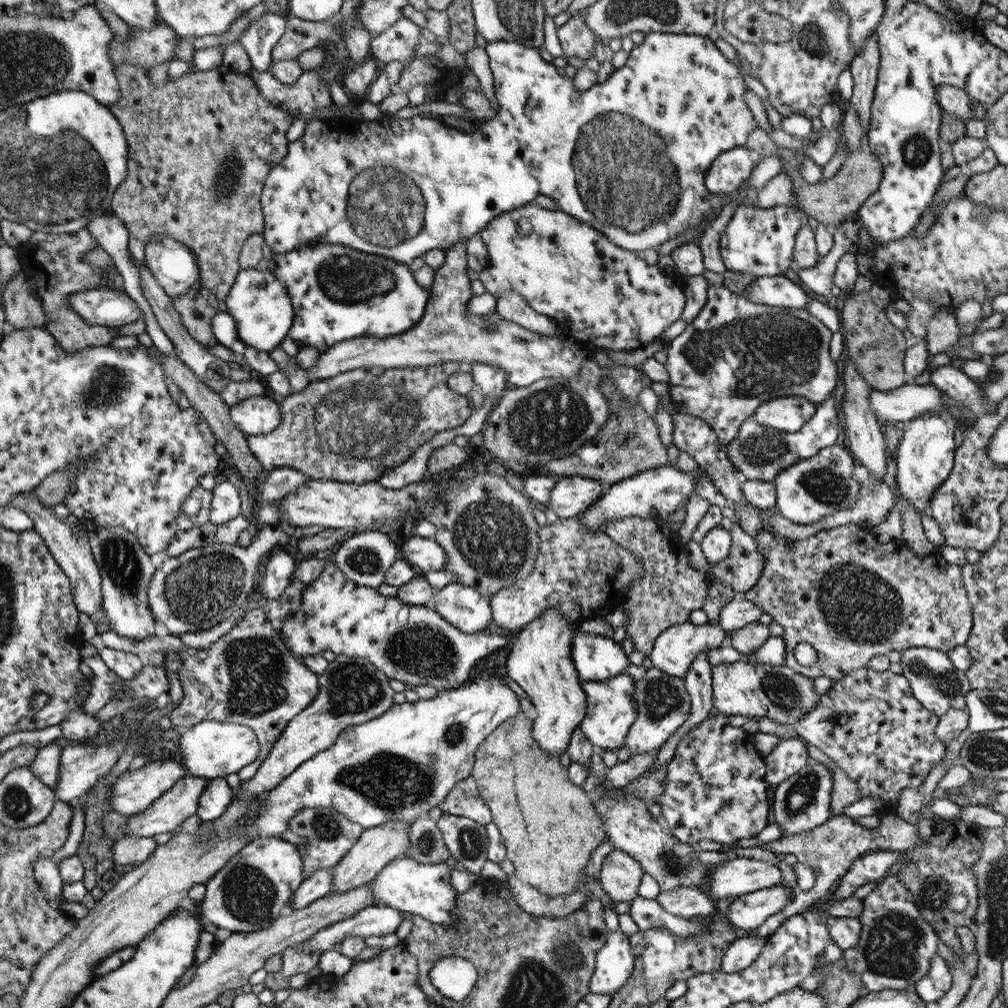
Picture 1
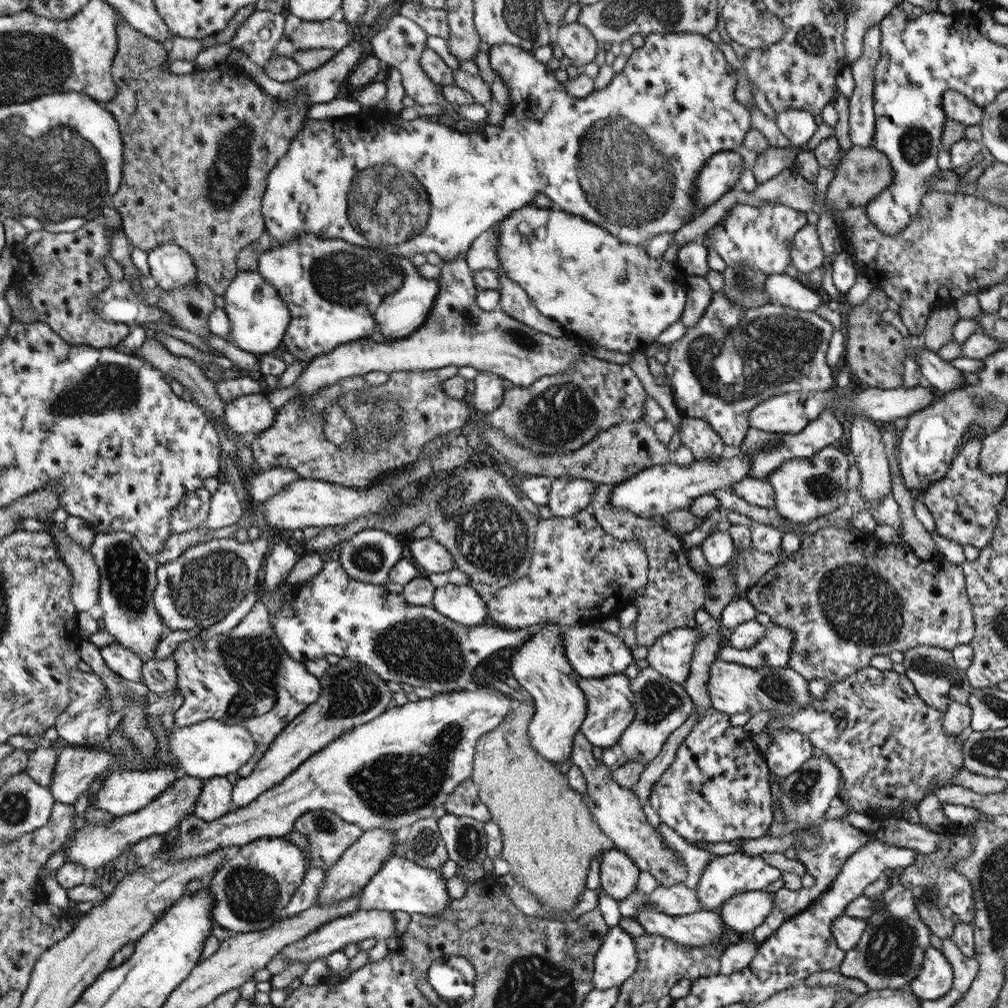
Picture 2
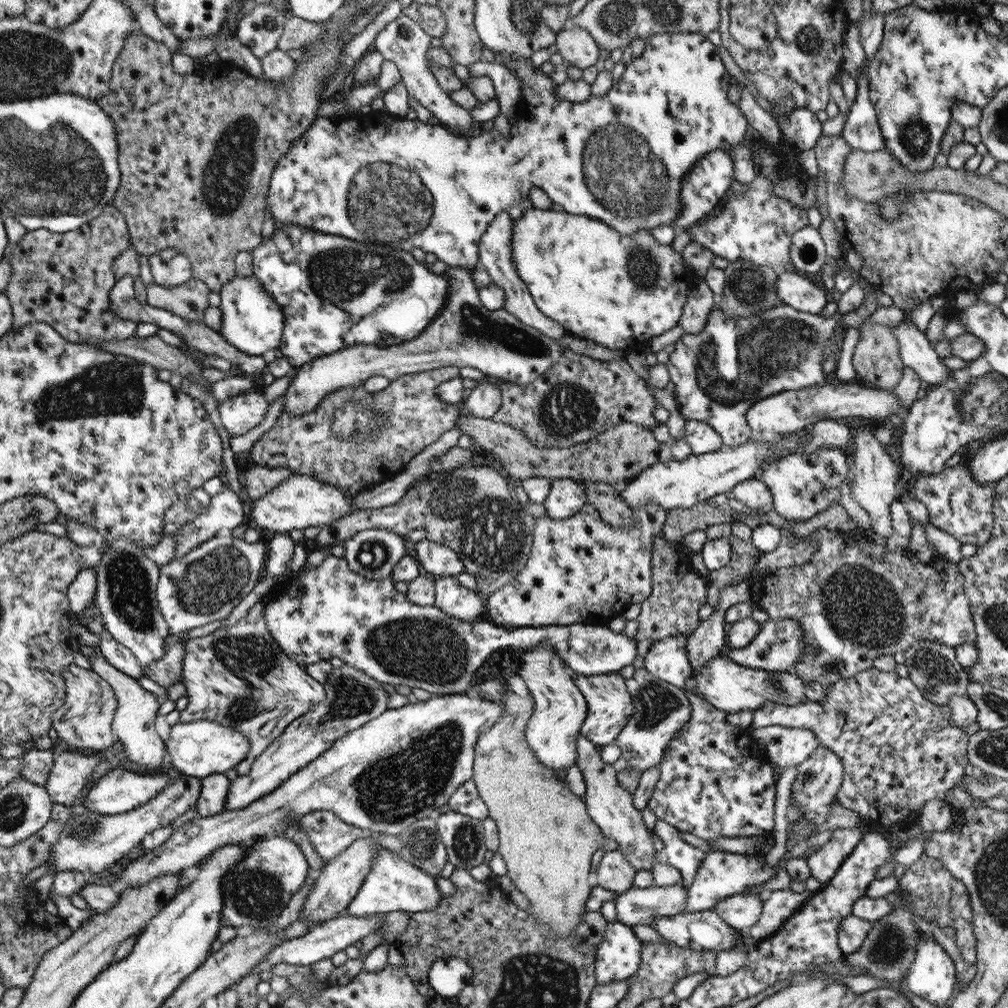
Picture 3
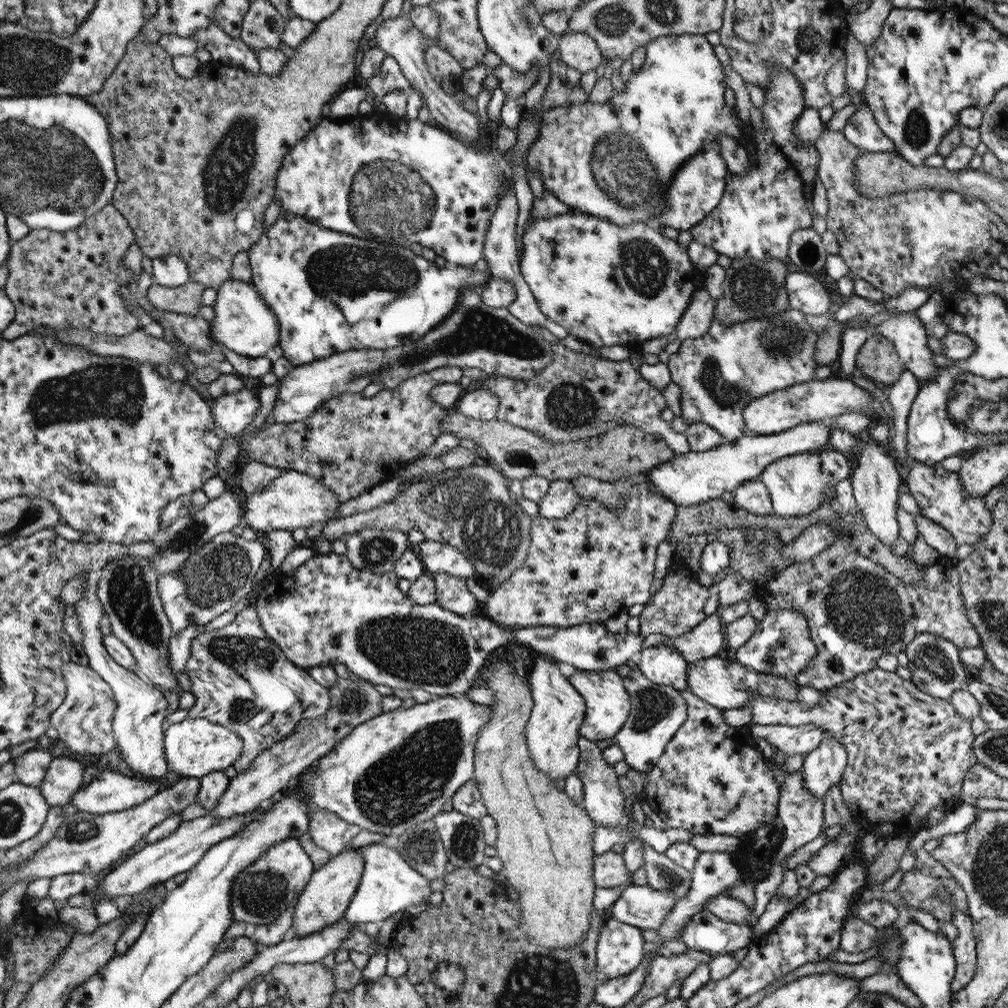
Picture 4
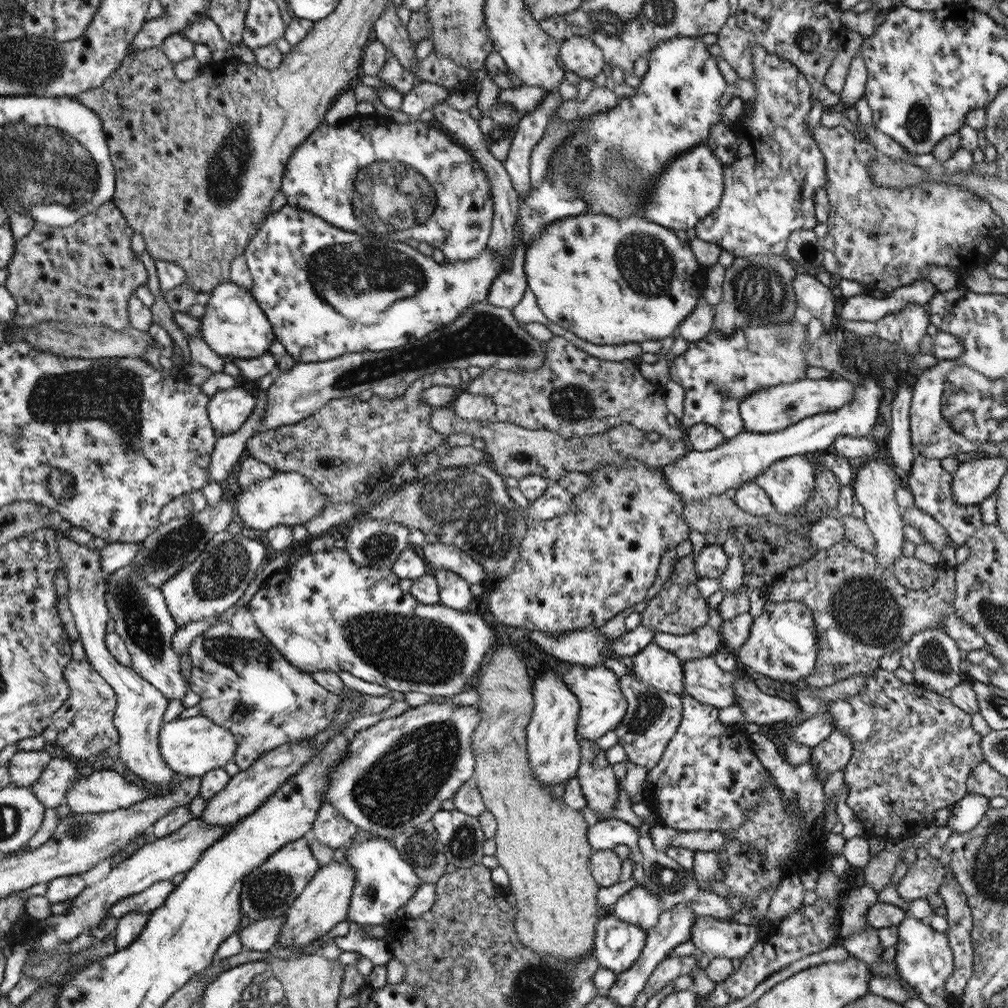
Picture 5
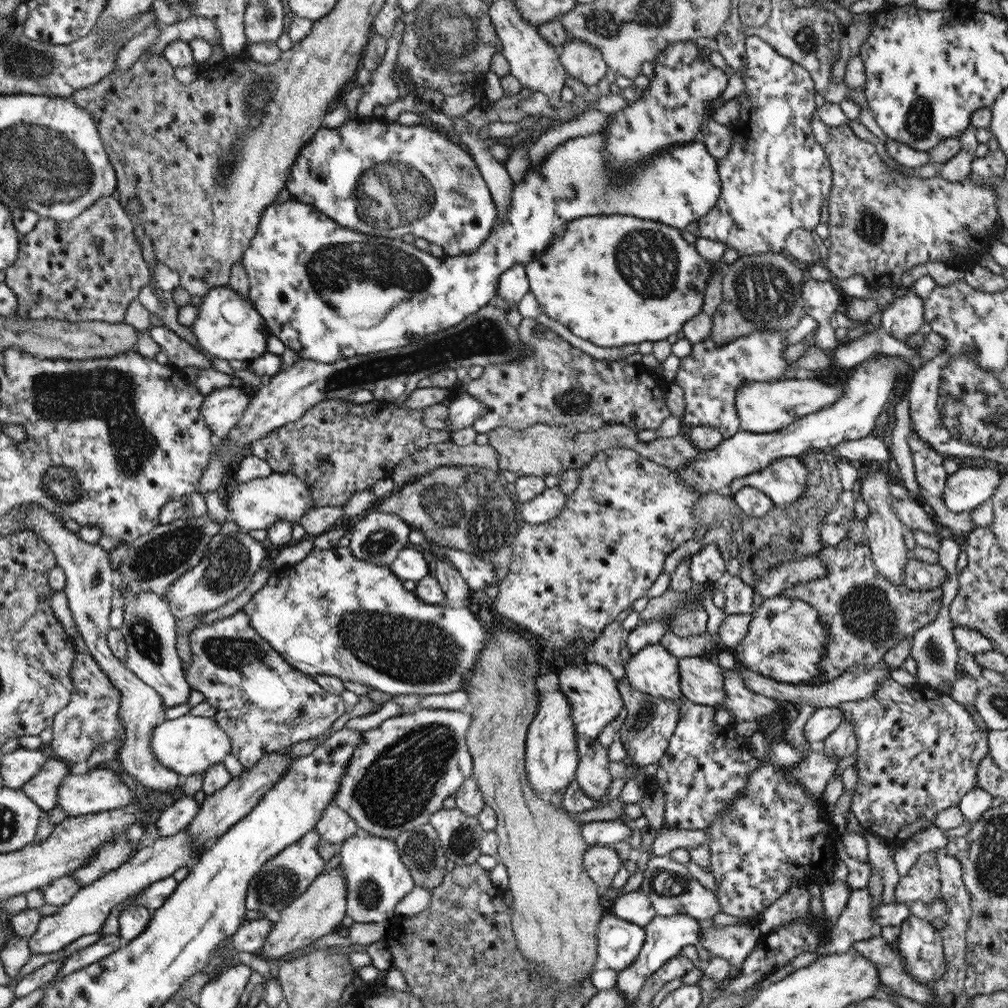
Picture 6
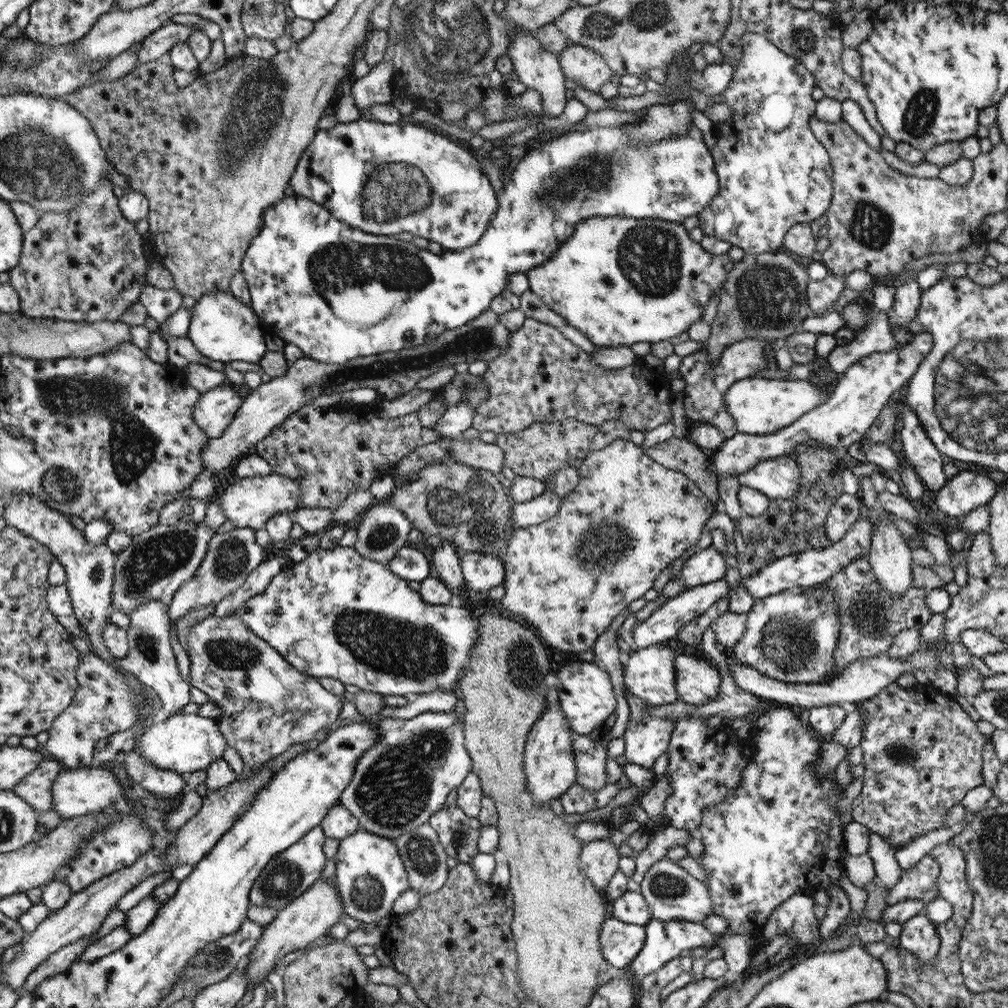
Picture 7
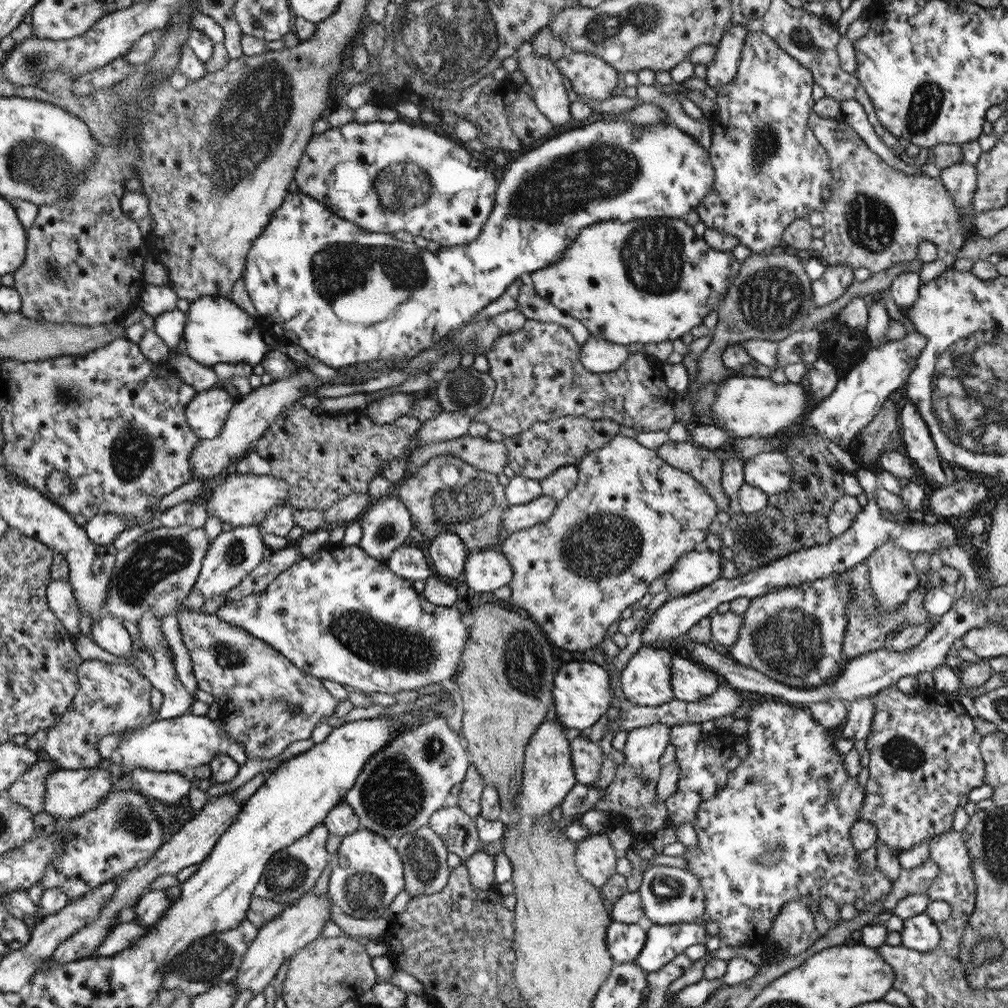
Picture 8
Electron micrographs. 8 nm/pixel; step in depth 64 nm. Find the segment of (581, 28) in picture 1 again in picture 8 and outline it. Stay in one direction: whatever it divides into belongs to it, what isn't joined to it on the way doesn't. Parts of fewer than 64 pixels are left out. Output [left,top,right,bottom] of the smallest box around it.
[557,52,622,101]

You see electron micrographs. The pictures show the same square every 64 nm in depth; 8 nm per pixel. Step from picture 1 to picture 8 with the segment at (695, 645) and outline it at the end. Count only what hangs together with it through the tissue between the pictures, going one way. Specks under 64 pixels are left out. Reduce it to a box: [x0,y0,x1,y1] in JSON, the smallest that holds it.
[621,645,674,707]

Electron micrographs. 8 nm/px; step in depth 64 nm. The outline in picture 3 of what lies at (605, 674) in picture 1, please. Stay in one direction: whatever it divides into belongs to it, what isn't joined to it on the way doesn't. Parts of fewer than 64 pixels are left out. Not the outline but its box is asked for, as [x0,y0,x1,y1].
[260,554,637,695]

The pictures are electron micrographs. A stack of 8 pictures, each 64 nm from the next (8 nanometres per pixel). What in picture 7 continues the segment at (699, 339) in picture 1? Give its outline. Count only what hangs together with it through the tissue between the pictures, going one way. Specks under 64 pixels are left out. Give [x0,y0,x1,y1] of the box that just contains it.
[678,338,769,439]

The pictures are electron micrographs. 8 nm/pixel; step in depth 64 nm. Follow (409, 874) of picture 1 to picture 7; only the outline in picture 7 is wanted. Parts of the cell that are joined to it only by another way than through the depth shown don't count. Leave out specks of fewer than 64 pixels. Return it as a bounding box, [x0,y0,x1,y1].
[332,831,410,923]

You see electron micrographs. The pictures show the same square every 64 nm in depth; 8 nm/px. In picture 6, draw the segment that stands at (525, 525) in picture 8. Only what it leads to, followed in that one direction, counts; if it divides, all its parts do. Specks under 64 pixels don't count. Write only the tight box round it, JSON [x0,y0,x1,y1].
[517,487,567,524]

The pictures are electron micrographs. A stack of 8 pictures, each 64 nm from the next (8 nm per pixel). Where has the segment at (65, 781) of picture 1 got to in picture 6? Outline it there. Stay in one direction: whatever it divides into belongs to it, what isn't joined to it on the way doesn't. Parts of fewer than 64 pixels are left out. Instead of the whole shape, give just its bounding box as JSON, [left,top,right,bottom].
[20,759,70,813]

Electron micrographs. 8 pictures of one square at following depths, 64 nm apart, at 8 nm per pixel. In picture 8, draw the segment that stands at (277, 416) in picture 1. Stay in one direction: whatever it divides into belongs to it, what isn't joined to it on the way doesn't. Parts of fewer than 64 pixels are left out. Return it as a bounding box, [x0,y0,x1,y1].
[186,385,237,439]

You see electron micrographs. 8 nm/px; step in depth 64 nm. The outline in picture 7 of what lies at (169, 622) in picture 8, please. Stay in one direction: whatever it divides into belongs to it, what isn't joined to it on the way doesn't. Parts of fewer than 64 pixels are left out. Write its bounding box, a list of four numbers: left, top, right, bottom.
[168,528,266,684]

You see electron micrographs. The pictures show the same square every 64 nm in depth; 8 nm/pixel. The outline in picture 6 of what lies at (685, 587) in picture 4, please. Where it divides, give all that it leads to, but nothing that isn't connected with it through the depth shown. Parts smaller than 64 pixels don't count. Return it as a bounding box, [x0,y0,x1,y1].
[639,588,708,638]

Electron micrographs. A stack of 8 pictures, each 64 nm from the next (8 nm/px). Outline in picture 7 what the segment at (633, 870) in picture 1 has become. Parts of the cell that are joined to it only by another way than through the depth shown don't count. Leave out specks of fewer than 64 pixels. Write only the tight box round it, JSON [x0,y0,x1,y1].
[579,838,619,890]

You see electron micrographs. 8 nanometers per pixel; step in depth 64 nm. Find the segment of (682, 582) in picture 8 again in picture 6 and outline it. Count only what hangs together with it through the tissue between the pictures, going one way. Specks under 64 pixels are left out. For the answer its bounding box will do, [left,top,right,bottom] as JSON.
[688,544,727,587]

